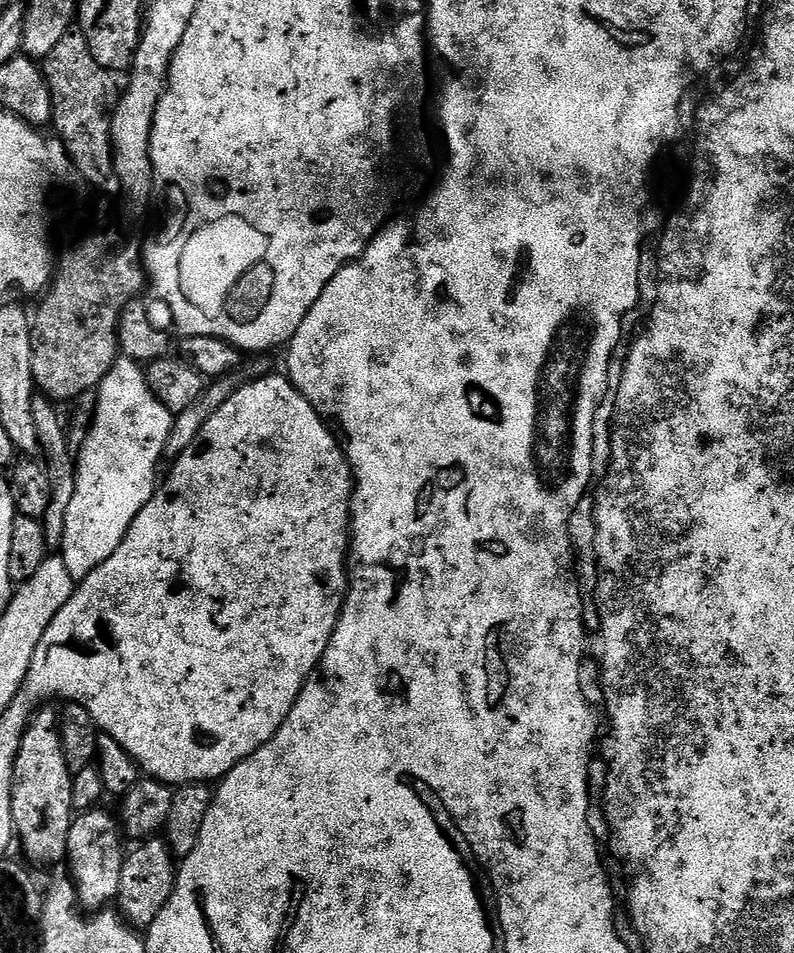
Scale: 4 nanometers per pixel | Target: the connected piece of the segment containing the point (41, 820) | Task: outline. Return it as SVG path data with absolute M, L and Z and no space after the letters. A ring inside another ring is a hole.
M44 706L28 721L28 729L24 731L22 746L14 762L14 778L12 779L12 823L15 835L24 843L28 856L40 864L56 864L68 854L68 835L72 825L74 809L72 806L73 770L68 766L64 740L61 736L61 717L52 706Z

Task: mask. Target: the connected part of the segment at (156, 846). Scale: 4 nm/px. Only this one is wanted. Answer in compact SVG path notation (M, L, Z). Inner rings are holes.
M164 838L141 840L135 847L133 852L131 849L124 857L122 882L118 882L118 911L133 928L146 930L154 922L154 918L162 914L166 902L170 902L174 894L178 860L172 855L167 839Z

